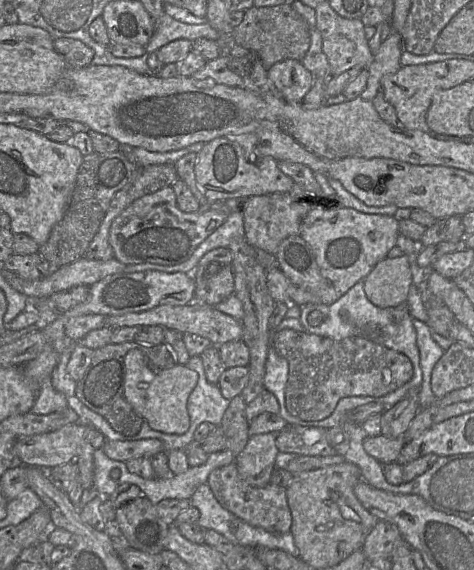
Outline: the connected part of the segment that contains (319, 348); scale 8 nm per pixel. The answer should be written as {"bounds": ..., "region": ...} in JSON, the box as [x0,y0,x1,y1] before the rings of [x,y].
{"bounds":[271,329,413,421],"region":[[[282,329],[271,332],[271,347],[289,364],[285,388],[286,407],[293,416],[306,421],[322,420],[330,416],[338,401],[344,397],[387,395],[406,384],[413,376],[413,366],[407,356],[362,337],[333,340],[305,331]]]}

